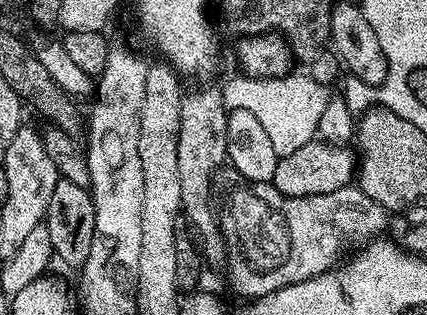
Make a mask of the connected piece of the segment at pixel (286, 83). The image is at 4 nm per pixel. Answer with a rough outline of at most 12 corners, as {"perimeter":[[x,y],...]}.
{"perimeter":[[310,74],[228,79],[225,108],[250,110],[278,158],[317,139],[329,89]]}

